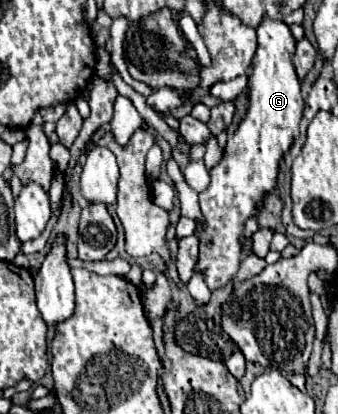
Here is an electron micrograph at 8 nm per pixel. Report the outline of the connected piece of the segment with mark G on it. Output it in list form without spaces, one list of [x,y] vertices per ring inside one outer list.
[[[264,17],[260,27],[256,29],[258,33],[258,51],[252,59],[252,75],[248,79],[248,89],[250,89],[250,107],[246,117],[242,119],[240,127],[232,137],[228,137],[228,143],[224,147],[224,155],[216,167],[210,169],[210,187],[200,193],[200,209],[204,221],[196,221],[196,237],[200,239],[200,255],[198,263],[194,267],[194,273],[202,273],[206,285],[210,291],[220,289],[234,281],[238,267],[240,267],[240,257],[242,257],[242,233],[244,233],[244,221],[250,217],[258,217],[260,213],[260,203],[264,197],[276,189],[276,179],[278,179],[278,165],[280,159],[290,151],[292,143],[298,139],[298,125],[302,119],[304,111],[304,99],[300,95],[300,83],[296,77],[296,71],[292,67],[292,55],[296,49],[296,41],[290,33],[290,27],[278,19]]]

